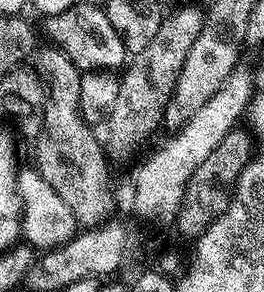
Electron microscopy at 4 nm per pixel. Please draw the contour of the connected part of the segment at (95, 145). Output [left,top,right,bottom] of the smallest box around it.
[34,47,116,227]

